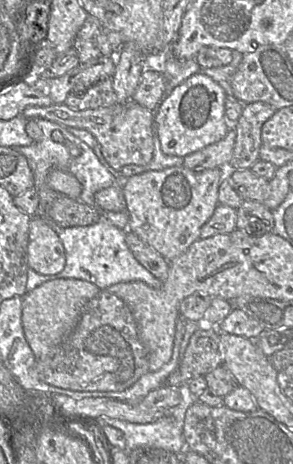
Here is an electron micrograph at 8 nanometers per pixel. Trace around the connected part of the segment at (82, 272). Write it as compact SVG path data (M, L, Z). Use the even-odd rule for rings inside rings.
M101 212L101 217L97 223L90 226L60 228L60 232L58 233L58 236L61 239L65 249L66 264L64 269L60 273L55 275L41 275L38 274L33 269L29 268L27 272L27 283L26 283L27 292L32 291L36 287L42 285L47 281L64 279L64 278L85 280L96 285L100 290L106 290L111 285L119 282L140 281L154 289L159 289L162 285L162 282L160 280L155 278L148 270L146 270L136 260L136 258L134 257L134 255L132 254L132 252L130 251L126 243L126 231L113 225L104 216L103 212Z

